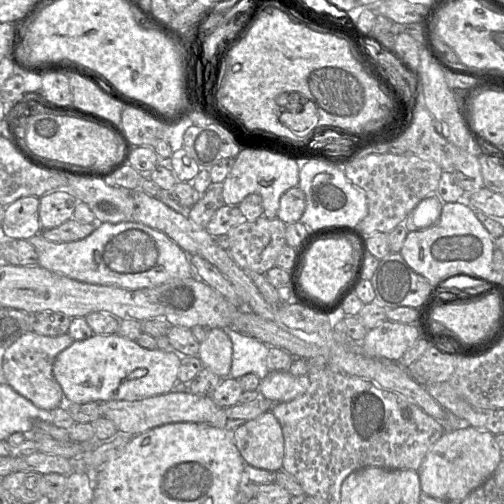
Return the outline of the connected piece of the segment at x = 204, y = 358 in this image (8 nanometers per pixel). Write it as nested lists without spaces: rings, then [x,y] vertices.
[[[212,328],[207,338],[200,342],[197,357],[203,366],[224,379],[230,374],[232,342],[223,329]]]

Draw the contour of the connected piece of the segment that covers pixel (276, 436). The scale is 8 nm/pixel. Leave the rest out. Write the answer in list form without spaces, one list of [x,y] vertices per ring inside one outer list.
[[[270,411],[233,431],[235,445],[246,464],[279,471],[284,458],[284,437],[279,421]]]

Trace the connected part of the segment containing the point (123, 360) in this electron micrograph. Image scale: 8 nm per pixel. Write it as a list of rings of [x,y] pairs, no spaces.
[[[117,333],[93,334],[88,339],[74,341],[57,355],[53,376],[62,388],[65,403],[135,401],[171,391],[178,381],[181,358],[176,352],[145,349]]]

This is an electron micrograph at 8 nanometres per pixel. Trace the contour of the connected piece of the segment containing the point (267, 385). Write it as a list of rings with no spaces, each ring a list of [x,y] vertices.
[[[270,371],[261,380],[258,391],[261,397],[273,403],[281,403],[301,396],[309,386],[308,375],[293,376],[285,371]]]

